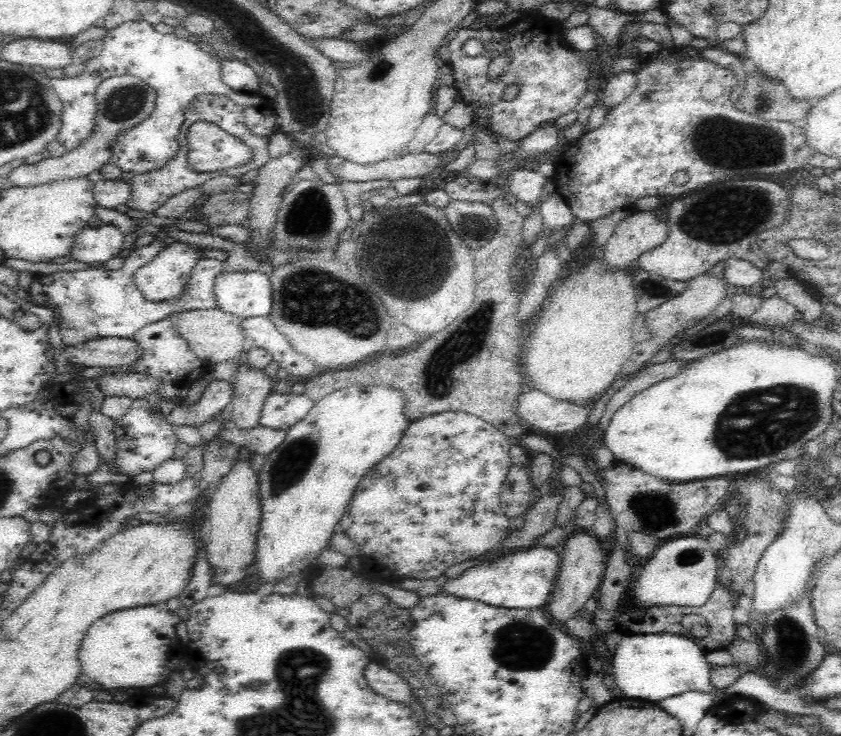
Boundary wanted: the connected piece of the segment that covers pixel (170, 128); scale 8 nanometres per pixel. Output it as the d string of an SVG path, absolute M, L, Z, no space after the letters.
M140 18L134 21L126 21L107 31L105 34L103 50L100 55L95 58L83 62L83 72L78 77L69 78L52 78L49 80L50 85L56 92L56 95L63 102L62 128L57 140L67 151L78 148L90 135L96 130L96 90L98 86L110 78L122 78L124 76L132 76L150 86L151 90L155 91L156 99L154 101L154 110L144 121L129 130L122 130L116 138L112 139L110 151L112 156L108 158L108 162L118 166L122 172L134 172L134 175L151 173L152 171L162 169L176 156L176 153L181 152L178 136L180 128L186 122L186 110L188 105L200 98L200 96L224 96L232 102L236 103L243 110L243 118L245 126L250 130L254 137L260 137L264 141L269 142L269 136L279 131L276 117L271 113L268 100L260 96L258 93L250 94L246 92L235 92L228 86L225 86L220 81L220 62L221 57L215 56L198 40L192 38L176 37L174 33L161 34L158 33L150 23L143 21Z

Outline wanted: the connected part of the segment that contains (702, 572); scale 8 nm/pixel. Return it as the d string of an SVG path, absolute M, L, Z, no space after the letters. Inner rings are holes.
M682 536L666 540L661 543L656 554L636 571L638 576L633 584L634 603L640 604L640 608L704 606L718 581L716 573L719 563L706 539Z

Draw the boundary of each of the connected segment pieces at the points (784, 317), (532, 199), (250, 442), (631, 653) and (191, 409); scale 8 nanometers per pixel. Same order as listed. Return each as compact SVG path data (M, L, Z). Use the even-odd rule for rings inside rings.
M775 294L763 298L760 308L748 320L767 326L786 326L797 316L799 316L797 308Z
M529 168L518 169L510 174L510 183L505 186L509 198L513 202L521 202L531 207L531 212L538 210L539 199L544 193L543 188L548 178L538 171Z
M262 425L250 430L240 430L234 426L219 432L221 440L231 442L238 447L245 446L250 452L265 456L276 450L284 442L286 435L285 430L266 428Z
M637 634L614 637L612 640L612 663L607 670L614 676L614 683L625 695L625 698L640 698L648 702L660 702L670 696L678 696L686 690L715 692L718 689L710 686L712 665L705 657L706 653L692 639L684 635L672 634Z
M215 380L206 390L196 403L171 406L165 417L174 426L193 426L198 429L229 409L232 393L228 382Z

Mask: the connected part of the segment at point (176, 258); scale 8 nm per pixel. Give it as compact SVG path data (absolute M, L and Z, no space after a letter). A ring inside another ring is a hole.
M180 241L164 246L133 278L144 299L159 303L179 297L199 261L201 250Z

